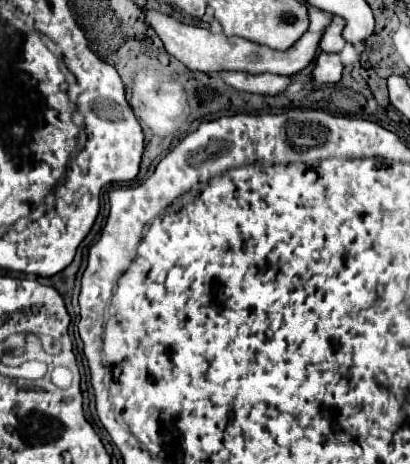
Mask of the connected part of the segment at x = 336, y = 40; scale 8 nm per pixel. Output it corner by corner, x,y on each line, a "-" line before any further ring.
335,16
321,40
321,50
325,52
341,52
343,46
345,46
345,40
343,40
343,28
345,28
345,22
341,16

